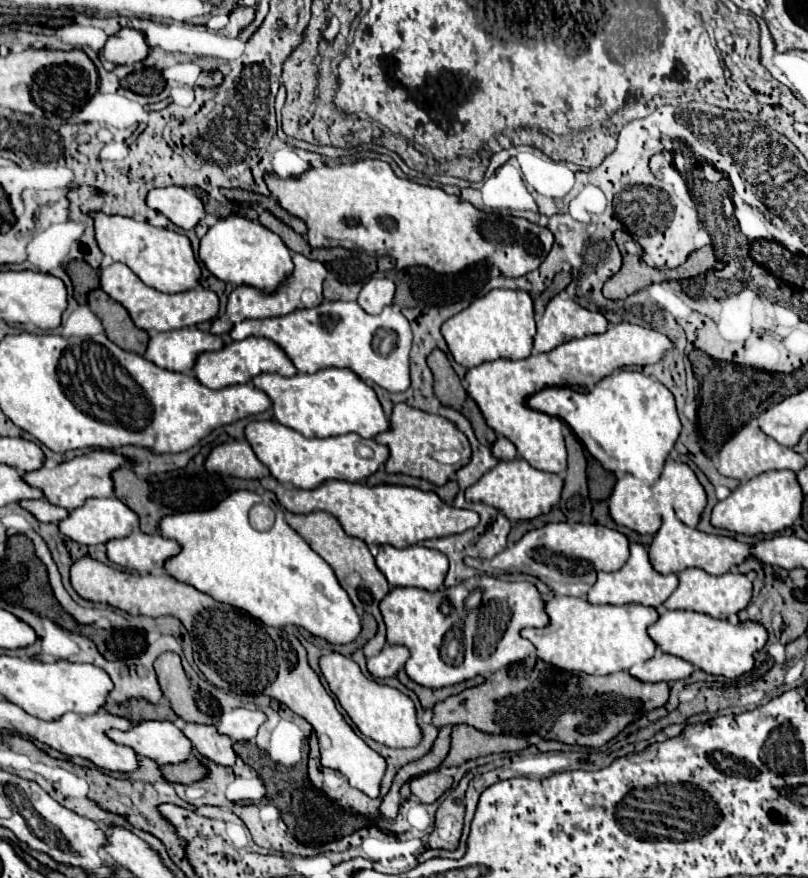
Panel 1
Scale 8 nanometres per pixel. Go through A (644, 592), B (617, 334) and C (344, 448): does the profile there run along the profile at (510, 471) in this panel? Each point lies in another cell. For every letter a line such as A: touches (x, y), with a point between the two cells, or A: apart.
A: apart
B: touches (538, 468)
C: apart

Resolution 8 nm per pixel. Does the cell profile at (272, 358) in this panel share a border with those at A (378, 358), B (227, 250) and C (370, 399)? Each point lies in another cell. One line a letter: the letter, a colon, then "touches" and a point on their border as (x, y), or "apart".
A: touches (276, 345)
B: apart
C: touches (273, 372)

